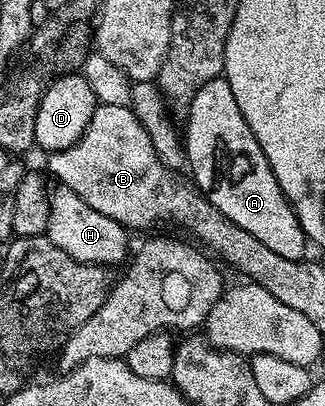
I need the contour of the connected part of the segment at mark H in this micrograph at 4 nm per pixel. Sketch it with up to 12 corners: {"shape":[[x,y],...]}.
{"shape":[[59,184],[46,237],[66,256],[112,268],[126,227]]}

